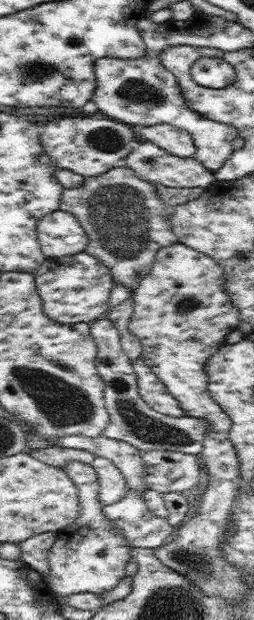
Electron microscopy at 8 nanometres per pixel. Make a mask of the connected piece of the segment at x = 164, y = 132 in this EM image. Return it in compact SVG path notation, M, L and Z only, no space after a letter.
M170 124L144 125L138 132L138 140L148 140L178 157L192 157L196 146L191 133Z

